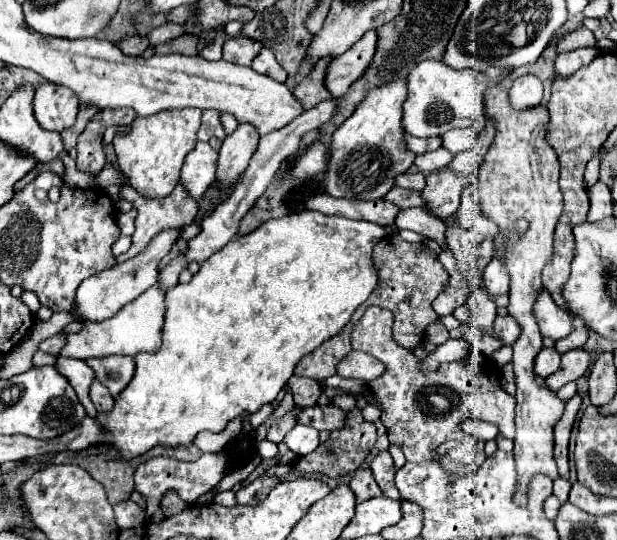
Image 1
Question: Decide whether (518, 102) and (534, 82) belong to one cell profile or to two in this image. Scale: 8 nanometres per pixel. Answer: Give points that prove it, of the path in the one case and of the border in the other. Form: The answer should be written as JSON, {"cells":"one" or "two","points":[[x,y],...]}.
{"cells":"one","points":[[522,89]]}

